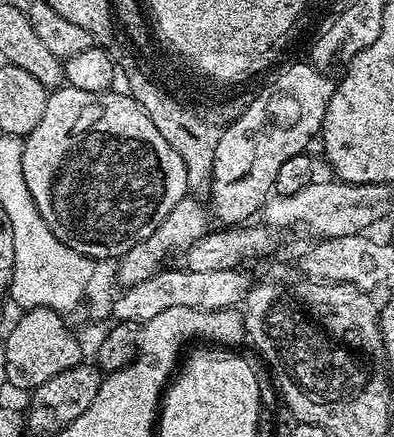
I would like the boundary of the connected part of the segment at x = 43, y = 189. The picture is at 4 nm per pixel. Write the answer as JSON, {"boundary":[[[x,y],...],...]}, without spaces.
{"boundary":[[[70,85],[56,88],[50,94],[47,109],[43,109],[43,117],[39,120],[39,125],[35,125],[35,129],[31,129],[31,133],[24,136],[23,140],[22,177],[26,181],[27,189],[30,191],[43,221],[46,222],[51,233],[59,241],[67,244],[76,253],[86,255],[87,258],[94,261],[101,259],[120,260],[122,255],[127,254],[135,245],[139,245],[139,241],[151,237],[151,233],[155,233],[155,229],[159,229],[159,225],[163,225],[167,213],[171,213],[171,209],[175,209],[175,205],[179,205],[179,201],[186,198],[189,191],[187,165],[183,163],[183,158],[179,157],[179,153],[167,141],[167,137],[163,137],[163,133],[159,133],[159,129],[148,111],[142,109],[128,93],[121,92],[120,95],[117,89],[105,92],[87,92]]]}

